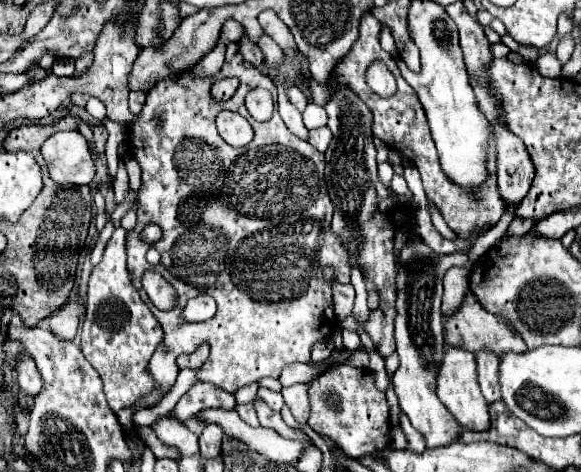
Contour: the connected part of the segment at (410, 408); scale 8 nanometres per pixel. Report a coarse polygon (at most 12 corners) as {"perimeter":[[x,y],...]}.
{"perimeter":[[406,244],[398,262],[392,384],[426,448],[460,424],[436,396],[442,278],[472,262]]}

